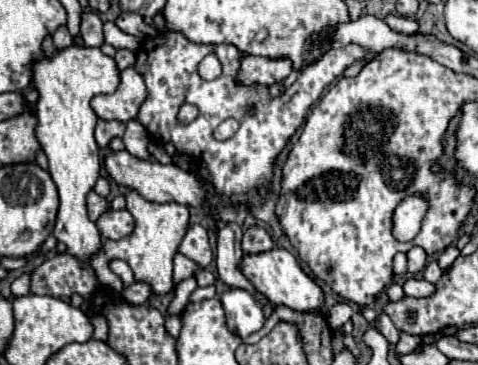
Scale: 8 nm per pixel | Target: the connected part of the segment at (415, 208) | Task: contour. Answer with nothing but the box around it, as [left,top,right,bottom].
[393,197,427,241]

